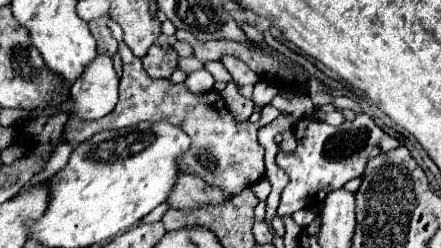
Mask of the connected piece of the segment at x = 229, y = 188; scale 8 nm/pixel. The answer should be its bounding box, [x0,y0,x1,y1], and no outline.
[65,43,281,197]

